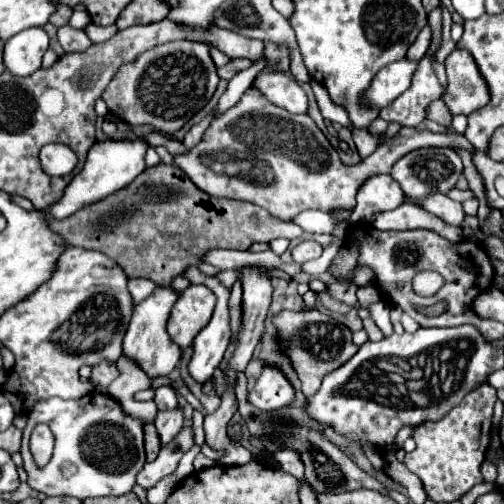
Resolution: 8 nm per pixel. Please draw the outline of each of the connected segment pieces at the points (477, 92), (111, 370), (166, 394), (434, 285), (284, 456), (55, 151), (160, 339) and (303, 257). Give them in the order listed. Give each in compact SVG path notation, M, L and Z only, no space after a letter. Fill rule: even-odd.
M454 50L446 58L448 88L444 102L452 114L472 114L488 102L488 88L467 50Z
M102 362L98 366L92 368L92 376L90 380L94 380L94 386L98 392L102 394L108 394L108 386L110 382L118 376L118 368L114 364L108 364L108 362Z
M156 390L154 402L160 412L170 412L170 410L178 408L178 396L174 390Z
M420 272L416 278L414 278L414 290L416 292L424 292L424 296L432 296L436 294L436 290L440 290L442 286L442 280L436 272ZM420 284L420 286L418 286Z
M280 450L274 452L274 460L280 464L280 468L296 478L304 478L304 464L300 460L300 454L294 450Z
M46 144L40 150L39 158L43 170L52 177L62 177L76 166L74 152L62 144Z
M168 288L156 290L156 294L148 296L144 302L140 302L134 308L132 322L130 322L128 332L124 336L124 356L134 360L146 372L146 376L150 380L158 378L158 376L168 376L180 360L180 348L172 342L172 338L168 338L168 332L166 332L170 308L174 306L176 298L178 298L178 294Z
M302 240L300 244L296 244L292 248L292 258L296 262L300 262L300 264L304 264L304 262L308 262L312 258L318 258L320 254L322 254L322 246L318 242L314 242L314 240Z

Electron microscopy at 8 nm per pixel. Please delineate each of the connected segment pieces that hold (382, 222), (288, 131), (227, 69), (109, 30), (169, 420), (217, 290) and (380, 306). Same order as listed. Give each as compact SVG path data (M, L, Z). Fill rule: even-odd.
M402 204L390 212L380 212L374 216L372 226L380 230L406 230L406 228L430 228L444 236L450 242L462 240L462 230L458 226L446 224L442 218L438 218L432 212L426 212L424 208L418 208L414 204Z
M250 88L242 100L216 118L204 132L202 140L184 154L174 156L174 164L186 172L186 176L204 192L212 196L226 196L244 202L252 202L280 220L292 220L304 210L354 208L356 190L372 174L390 172L392 166L408 152L420 146L448 146L466 148L472 152L468 140L452 130L444 134L420 132L414 128L402 128L394 138L380 144L360 164L344 166L338 152L330 146L326 136L316 128L308 114L290 114L284 108L268 102L258 90ZM228 152L246 152L256 158L250 160L250 170L238 176L228 176Z
M234 58L234 60L230 60L224 68L218 68L218 74L220 74L220 78L230 80L236 72L246 70L246 68L250 68L250 62L248 62L248 60L244 60L244 58Z
M90 22L84 28L84 32L92 42L104 42L104 40L110 40L116 34L116 26L96 26L94 22Z
M176 410L172 414L158 414L156 420L154 420L154 426L160 434L160 442L162 446L170 444L176 434L182 430L182 424L184 424L184 416L182 416L182 410Z
M190 266L188 270L184 270L182 274L184 278L188 278L192 284L206 284L208 288L212 288L212 292L218 296L218 304L214 310L212 320L208 322L206 328L202 328L194 342L194 354L188 362L188 372L196 382L206 382L208 378L212 378L214 370L218 368L226 348L228 348L228 340L230 340L230 322L228 322L228 294L230 290L224 288L214 276L204 276L196 266Z
M381 299L377 303L371 304L368 310L384 336L391 335L393 333L393 326L390 321L390 305Z

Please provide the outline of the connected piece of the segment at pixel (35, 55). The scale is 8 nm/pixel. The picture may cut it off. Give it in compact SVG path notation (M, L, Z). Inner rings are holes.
M42 28L22 30L4 44L4 66L12 76L24 78L36 72L48 50L48 34Z

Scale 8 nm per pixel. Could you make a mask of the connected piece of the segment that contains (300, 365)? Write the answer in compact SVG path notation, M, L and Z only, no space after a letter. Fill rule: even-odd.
M284 310L274 318L274 324L280 332L280 340L284 342L288 356L292 358L292 364L302 380L302 392L310 398L320 390L322 378L330 374L332 370L340 368L344 362L348 362L356 352L358 346L352 342L352 332L336 322L332 316L320 312L320 310L306 310L306 312L292 312Z

